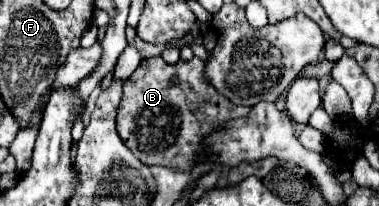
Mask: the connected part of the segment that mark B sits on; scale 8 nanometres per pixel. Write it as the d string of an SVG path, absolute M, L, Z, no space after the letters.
M161 56L147 58L139 64L139 68L133 72L133 76L125 82L123 88L123 100L117 114L117 132L125 146L147 166L167 166L167 168L181 168L189 170L195 162L197 152L201 150L201 140L215 132L221 124L233 118L247 116L251 108L229 104L203 76L205 62L201 58L191 58L189 62L179 60L175 64L167 64Z

